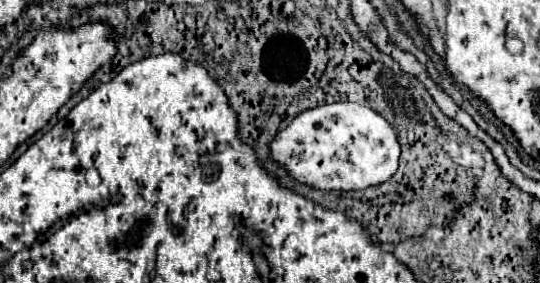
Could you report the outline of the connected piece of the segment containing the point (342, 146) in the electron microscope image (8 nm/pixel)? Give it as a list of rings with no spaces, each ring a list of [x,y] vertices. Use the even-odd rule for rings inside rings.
[[[331,103],[307,109],[271,143],[271,155],[301,183],[331,191],[355,191],[389,181],[399,167],[401,147],[391,123],[361,103]]]

